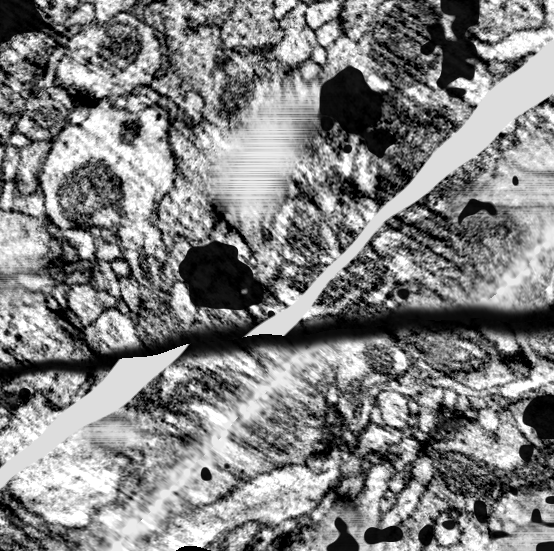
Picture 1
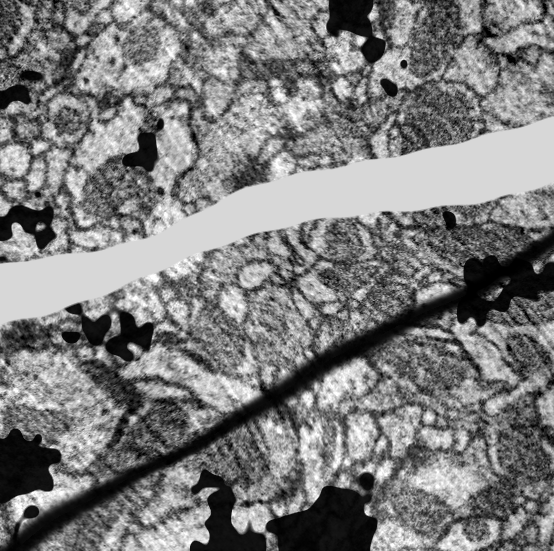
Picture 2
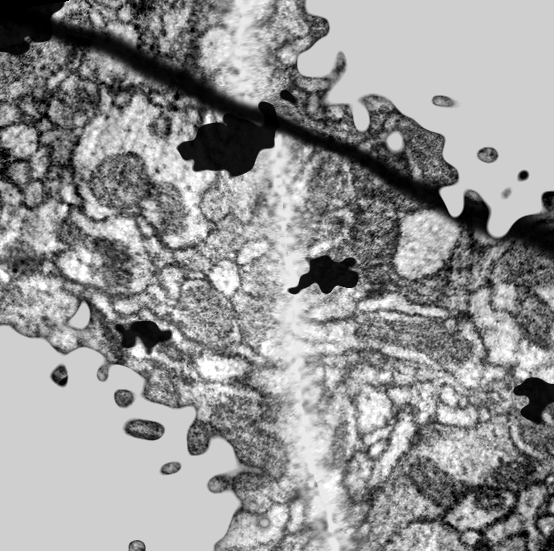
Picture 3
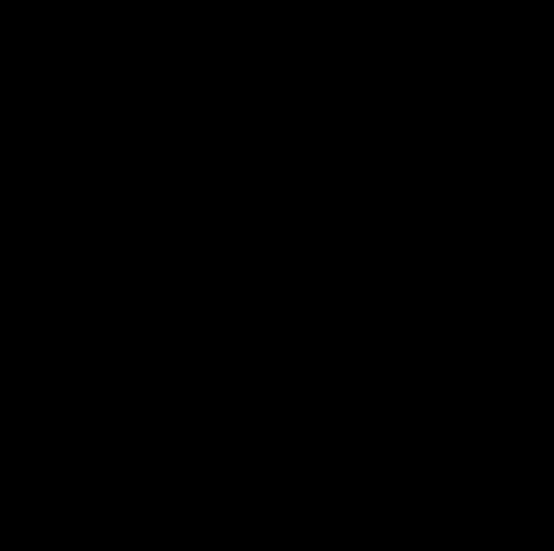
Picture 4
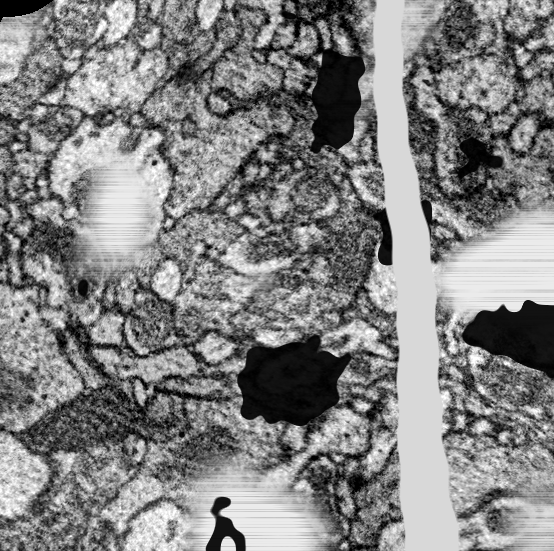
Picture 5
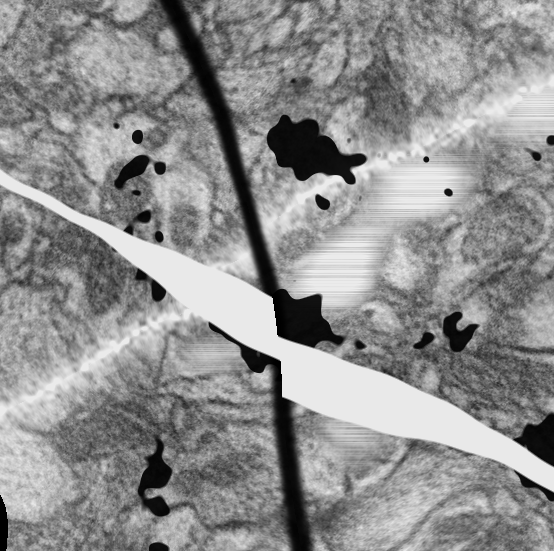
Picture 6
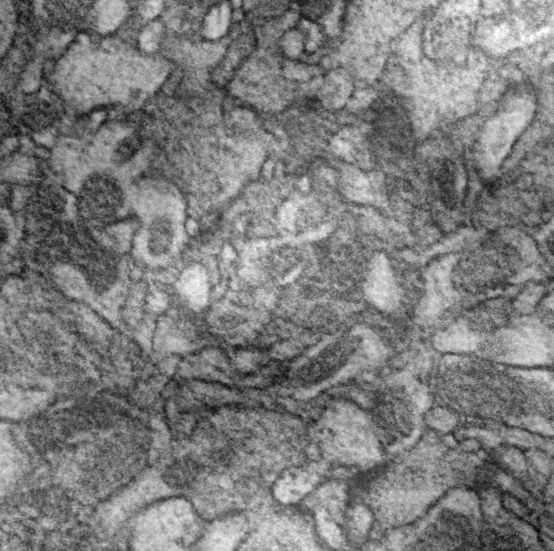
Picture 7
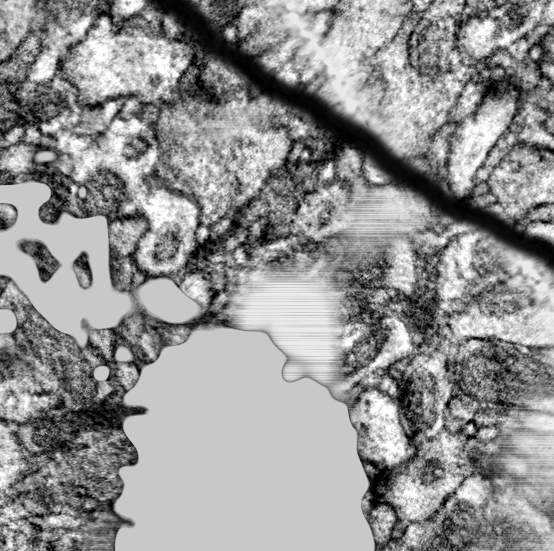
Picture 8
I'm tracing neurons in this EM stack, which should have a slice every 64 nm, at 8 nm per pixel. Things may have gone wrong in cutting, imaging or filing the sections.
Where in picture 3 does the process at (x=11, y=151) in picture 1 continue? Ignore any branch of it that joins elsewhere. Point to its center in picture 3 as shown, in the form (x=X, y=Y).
(x=40, y=163)

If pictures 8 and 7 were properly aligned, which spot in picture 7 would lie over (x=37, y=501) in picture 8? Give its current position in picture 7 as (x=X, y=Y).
(x=31, y=504)

